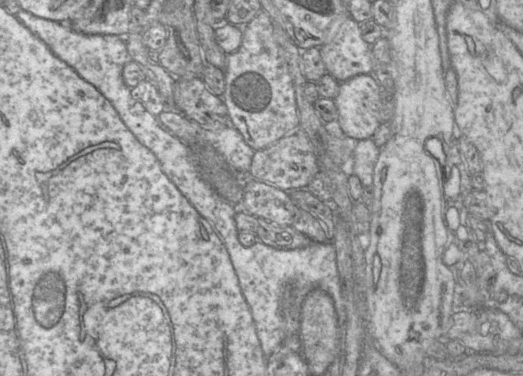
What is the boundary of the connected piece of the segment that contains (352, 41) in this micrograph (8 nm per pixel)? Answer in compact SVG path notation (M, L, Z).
M348 16L333 39L319 49L327 73L341 83L359 74L371 74L371 46L362 38L360 24Z

